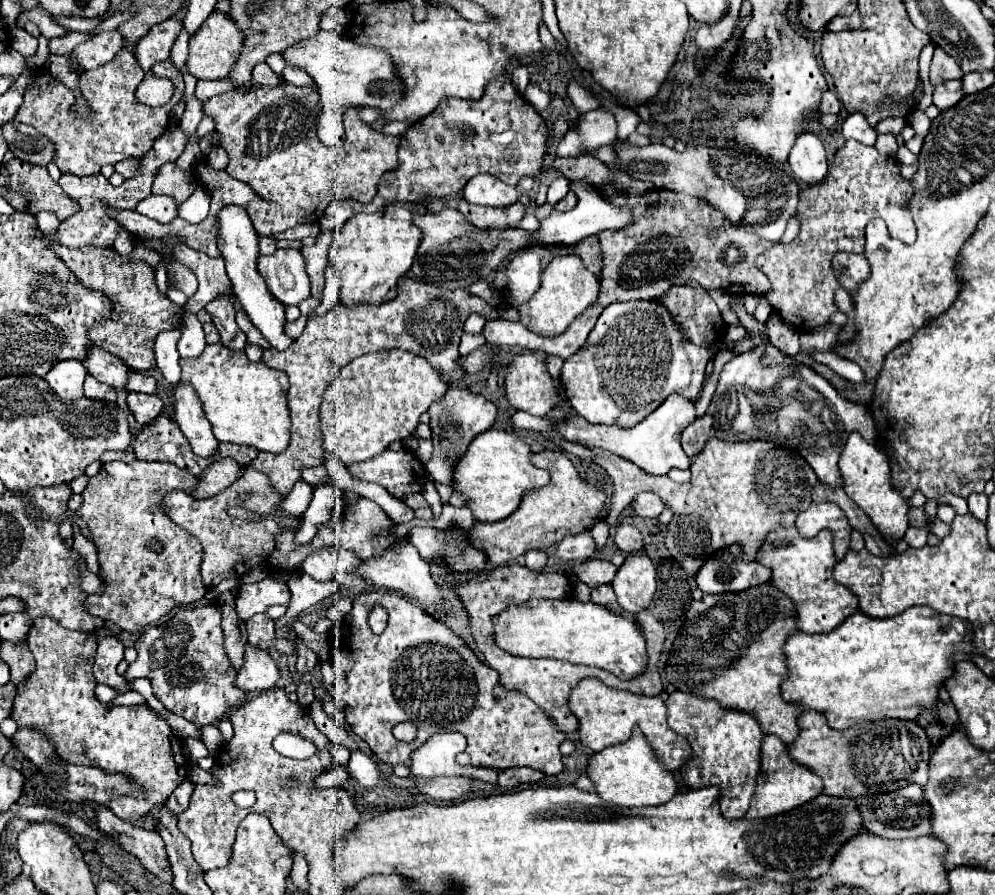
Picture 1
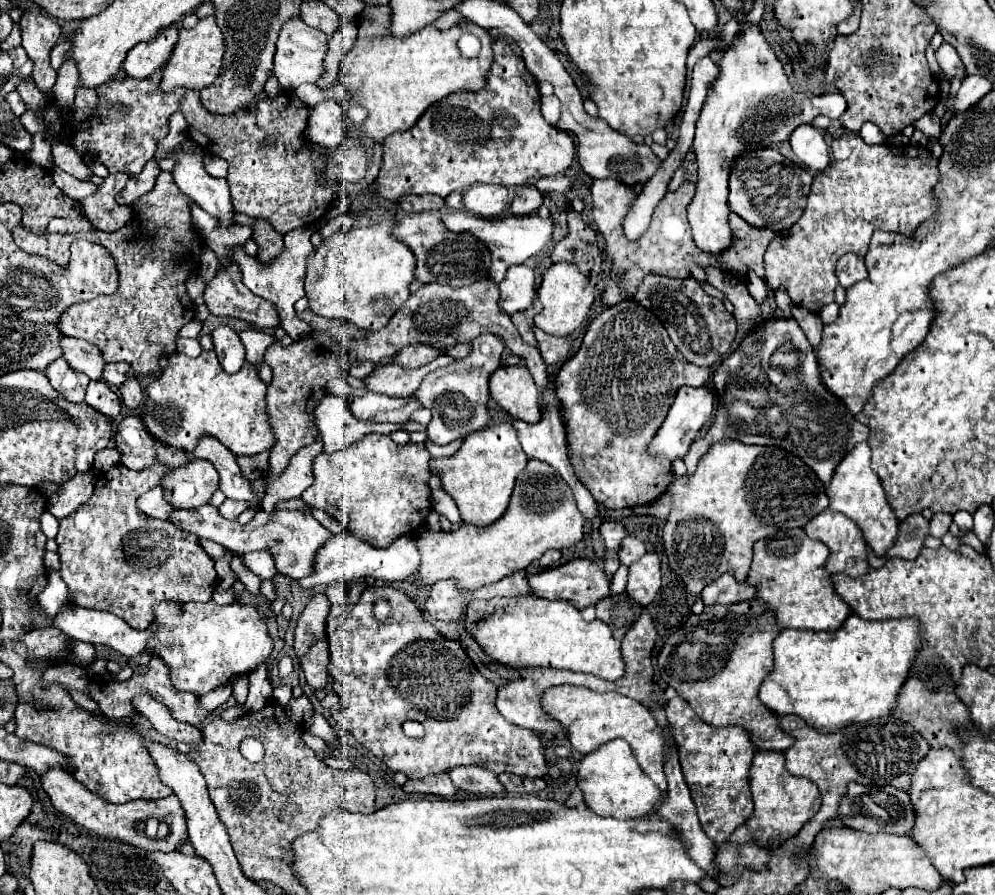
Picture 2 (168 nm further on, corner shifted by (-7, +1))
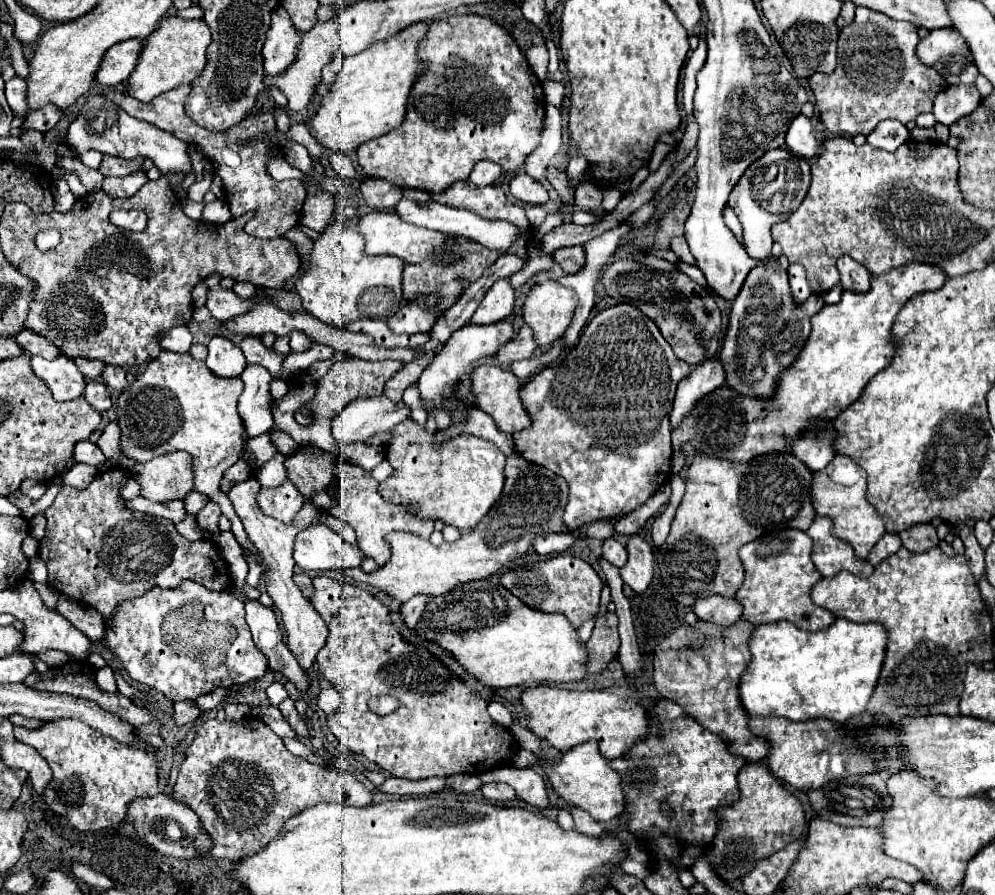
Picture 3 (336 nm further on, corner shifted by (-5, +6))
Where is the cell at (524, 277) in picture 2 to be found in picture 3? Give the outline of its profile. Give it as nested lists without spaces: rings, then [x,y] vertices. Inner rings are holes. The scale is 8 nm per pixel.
[[[509,278],[497,280],[481,300],[479,308],[475,310],[471,324],[495,324],[501,320],[507,320],[513,312],[513,302],[515,302],[515,290],[509,284]]]

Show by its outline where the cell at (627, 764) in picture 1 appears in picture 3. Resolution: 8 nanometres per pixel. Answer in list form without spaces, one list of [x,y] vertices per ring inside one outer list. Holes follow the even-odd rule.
[[[583,742],[571,750],[565,750],[561,760],[555,764],[545,764],[545,774],[549,786],[569,804],[589,812],[597,822],[609,822],[623,814],[625,800],[621,790],[621,778],[609,766],[609,762],[599,754],[595,742]]]

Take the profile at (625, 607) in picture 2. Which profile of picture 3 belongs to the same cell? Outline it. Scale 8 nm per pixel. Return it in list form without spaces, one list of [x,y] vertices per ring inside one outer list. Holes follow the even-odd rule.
[[[607,612],[597,618],[593,634],[585,646],[589,674],[601,674],[609,662],[617,658],[619,652],[619,634],[617,634],[617,614]]]

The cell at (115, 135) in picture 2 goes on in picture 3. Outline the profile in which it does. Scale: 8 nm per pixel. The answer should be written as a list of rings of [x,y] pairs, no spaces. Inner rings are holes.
[[[103,156],[101,162],[101,174],[103,176],[127,176],[131,172],[137,172],[143,164],[143,158],[135,158],[135,160],[125,160],[125,158],[117,158],[117,156]]]

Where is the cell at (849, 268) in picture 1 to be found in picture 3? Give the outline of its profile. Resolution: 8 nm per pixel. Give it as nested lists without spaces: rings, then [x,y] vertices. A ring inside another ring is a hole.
[[[841,256],[837,260],[837,268],[841,272],[841,284],[845,290],[851,290],[855,294],[865,294],[871,288],[871,276],[851,256]]]

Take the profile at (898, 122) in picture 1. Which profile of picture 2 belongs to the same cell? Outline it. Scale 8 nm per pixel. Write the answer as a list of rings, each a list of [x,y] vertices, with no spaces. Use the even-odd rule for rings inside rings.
[[[927,113],[925,117],[917,119],[913,123],[913,127],[923,131],[927,137],[939,137],[939,133],[941,133],[941,123],[939,123],[939,117],[935,113]]]

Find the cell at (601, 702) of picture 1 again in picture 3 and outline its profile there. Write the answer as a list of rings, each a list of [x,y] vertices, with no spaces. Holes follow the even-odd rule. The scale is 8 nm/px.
[[[535,686],[523,690],[519,700],[525,708],[527,728],[561,752],[585,740],[595,740],[603,758],[613,760],[625,754],[633,744],[641,742],[645,738],[643,734],[647,732],[647,712],[635,702],[627,702],[611,692]]]

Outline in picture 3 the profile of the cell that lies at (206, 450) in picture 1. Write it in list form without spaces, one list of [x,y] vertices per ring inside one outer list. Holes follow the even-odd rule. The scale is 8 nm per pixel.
[[[249,478],[249,480],[239,482],[237,486],[233,486],[231,494],[227,494],[227,496],[233,502],[235,514],[243,522],[247,538],[257,548],[257,554],[259,554],[261,562],[267,566],[267,570],[263,572],[265,590],[271,596],[273,606],[281,612],[281,622],[283,622],[281,626],[283,626],[283,632],[287,634],[287,642],[285,644],[293,652],[293,656],[297,658],[297,662],[301,664],[301,668],[309,670],[313,666],[313,662],[315,662],[317,652],[323,648],[323,644],[327,640],[327,626],[321,620],[321,616],[315,612],[315,608],[309,604],[309,600],[303,598],[301,590],[293,582],[293,568],[295,568],[293,540],[295,540],[295,536],[297,536],[299,530],[307,528],[313,520],[317,520],[317,516],[321,514],[321,510],[315,508],[311,500],[305,500],[303,502],[303,510],[299,510],[299,518],[295,518],[295,522],[291,522],[291,526],[287,526],[285,522],[279,522],[277,518],[265,516],[259,510],[257,500],[255,500],[257,492],[259,492],[259,482],[255,478]]]

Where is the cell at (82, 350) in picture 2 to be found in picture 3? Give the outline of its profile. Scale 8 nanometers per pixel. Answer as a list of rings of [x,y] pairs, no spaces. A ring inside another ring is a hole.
[[[29,330],[19,332],[19,346],[23,346],[23,350],[31,356],[43,356],[43,358],[49,358],[49,360],[63,354],[57,346],[53,346],[45,338],[39,338],[35,332],[29,332]]]

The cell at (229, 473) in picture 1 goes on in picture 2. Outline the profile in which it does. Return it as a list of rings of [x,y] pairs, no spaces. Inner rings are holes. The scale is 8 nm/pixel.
[[[193,459],[193,463],[185,467],[173,469],[163,481],[165,499],[177,509],[195,509],[213,497],[219,489],[219,475],[213,463]]]

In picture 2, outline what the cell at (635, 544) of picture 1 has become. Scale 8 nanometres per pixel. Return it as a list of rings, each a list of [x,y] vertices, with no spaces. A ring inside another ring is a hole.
[[[629,533],[623,541],[621,541],[621,549],[619,549],[619,559],[623,565],[631,565],[633,561],[641,559],[645,555],[645,545],[643,541],[639,541],[633,533]]]

